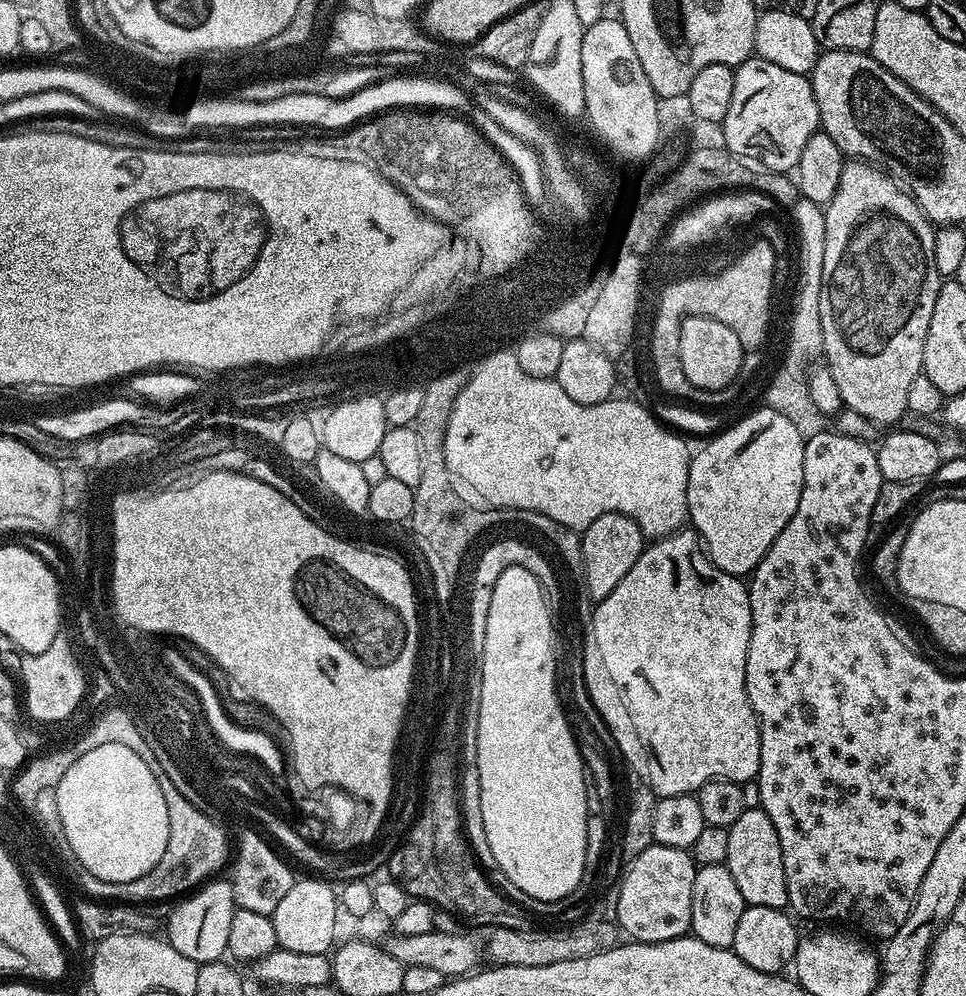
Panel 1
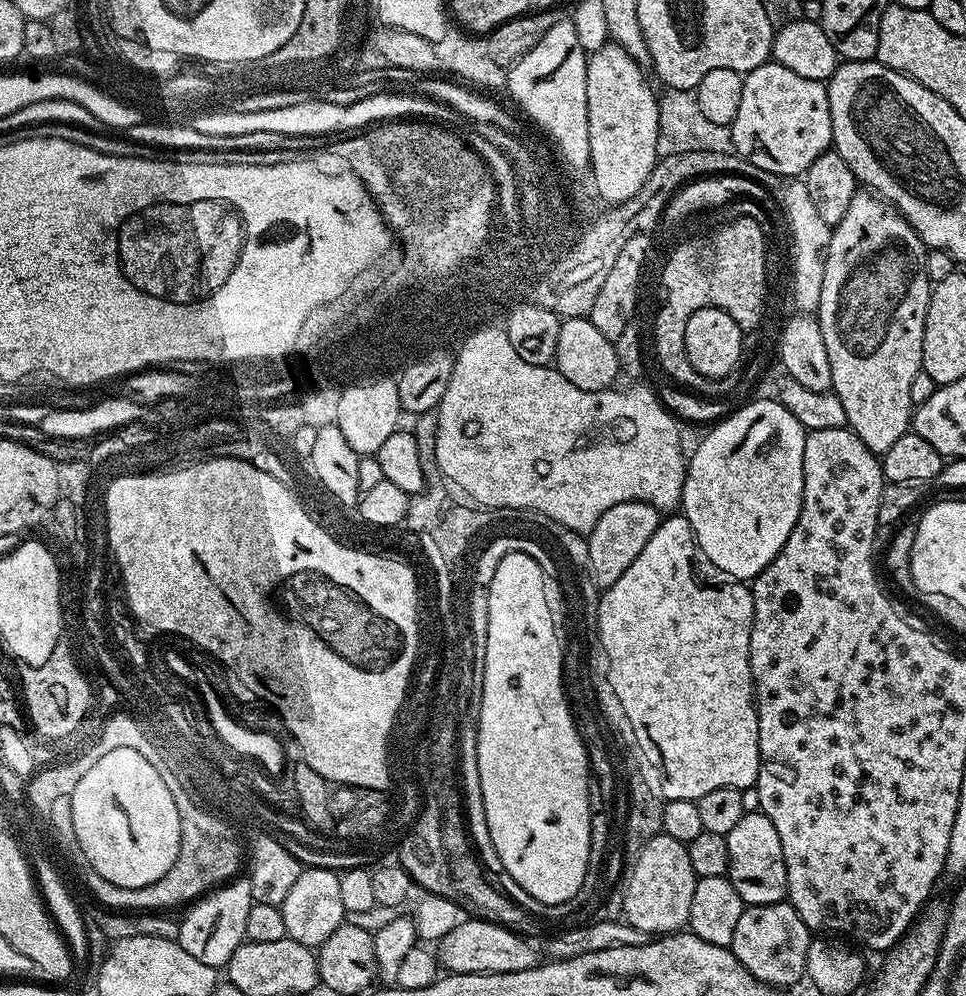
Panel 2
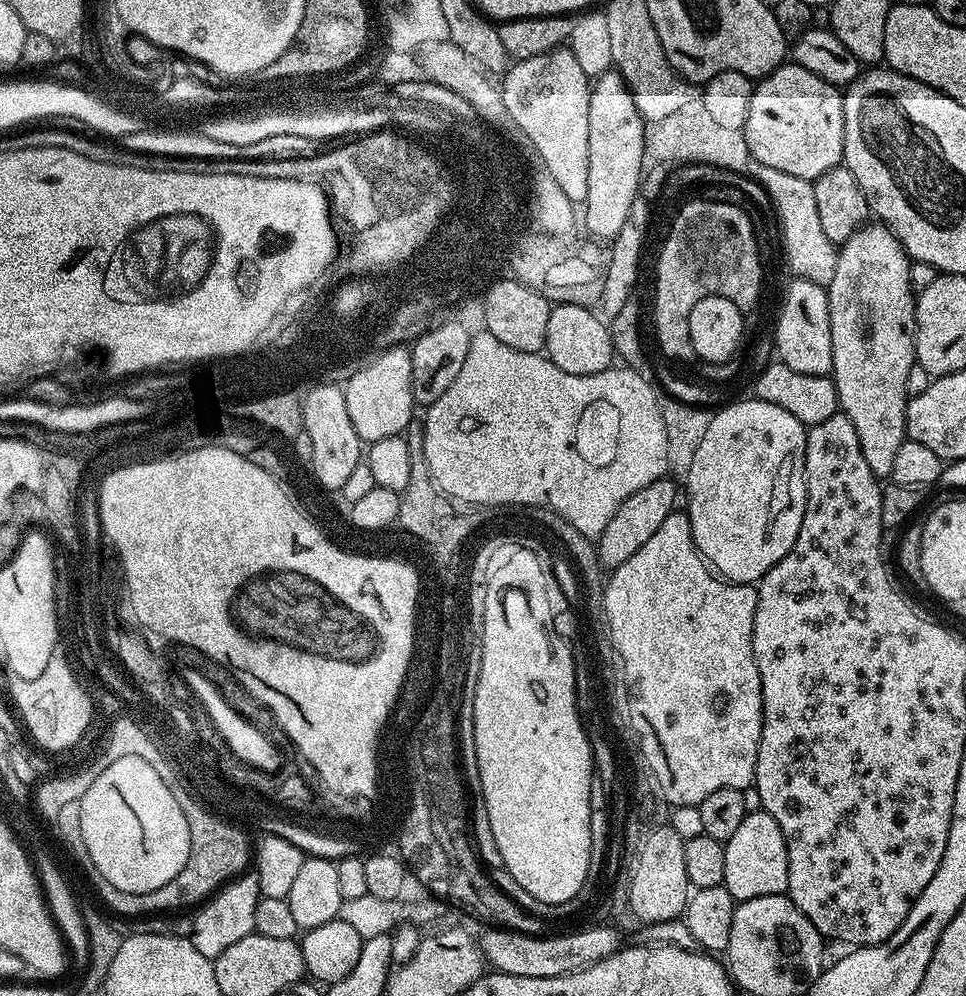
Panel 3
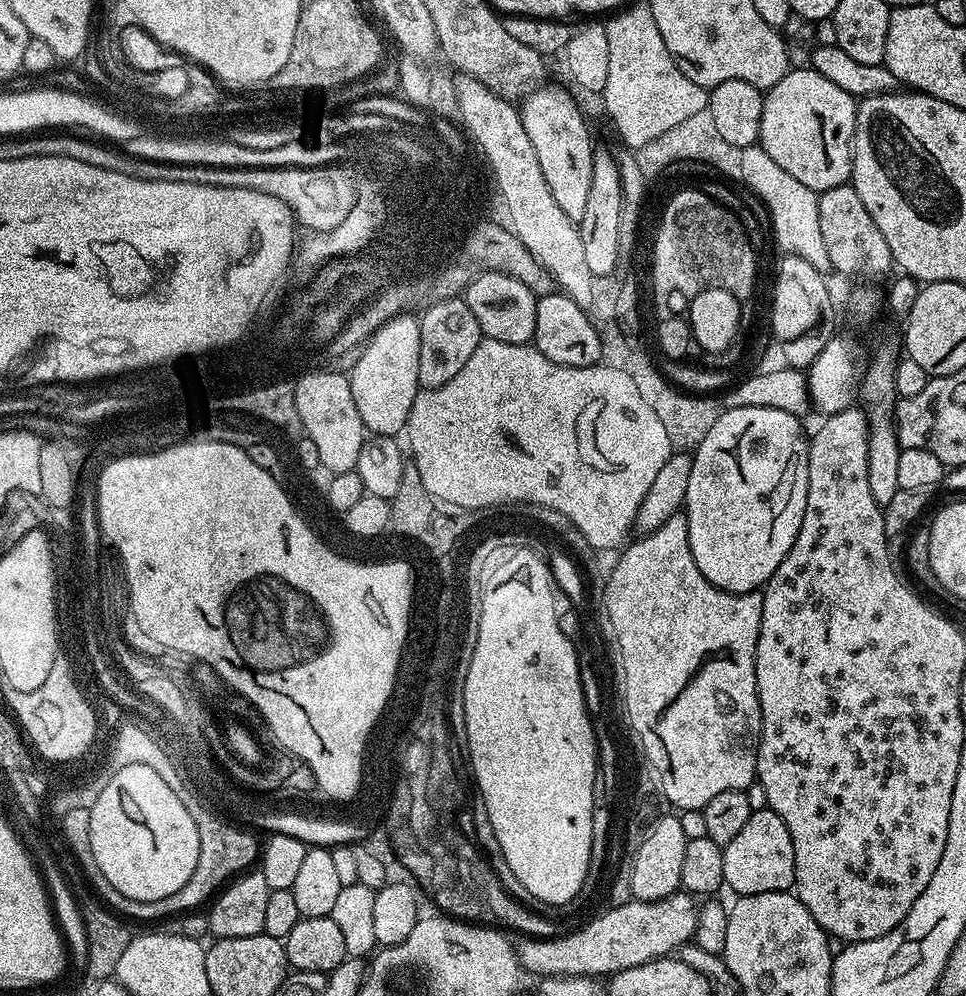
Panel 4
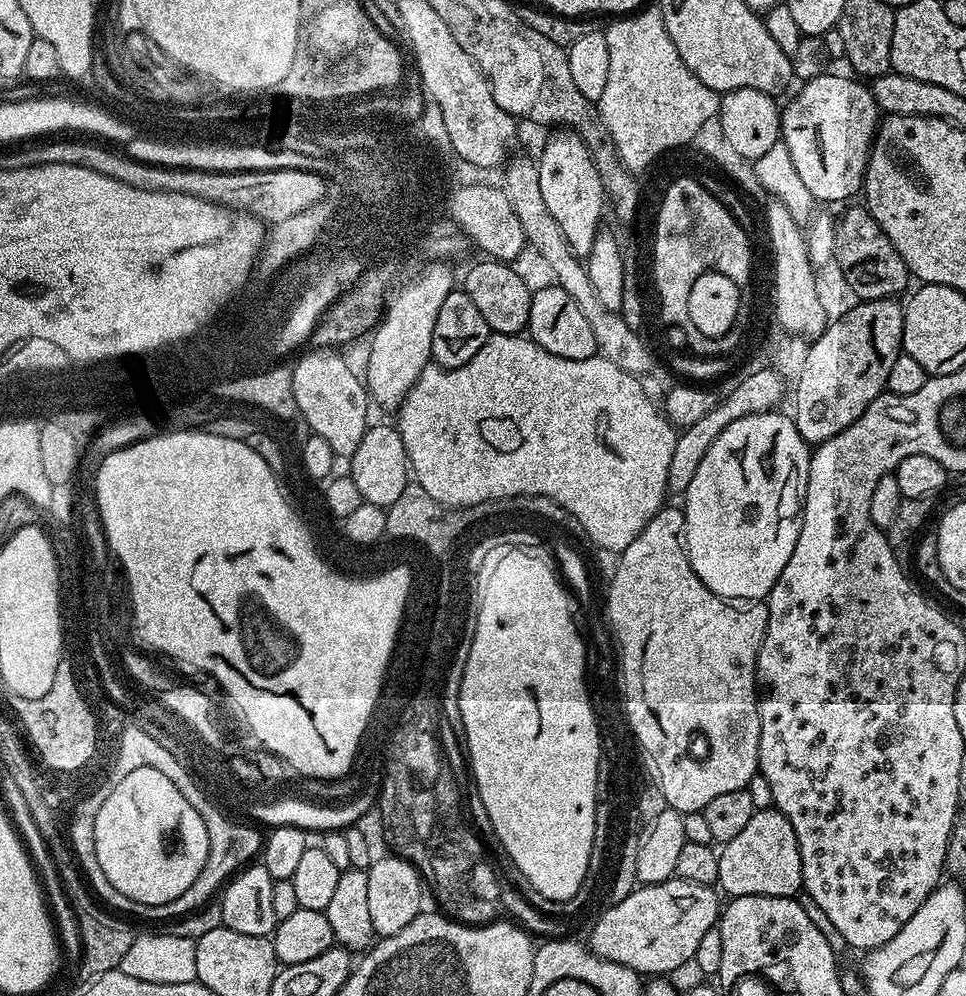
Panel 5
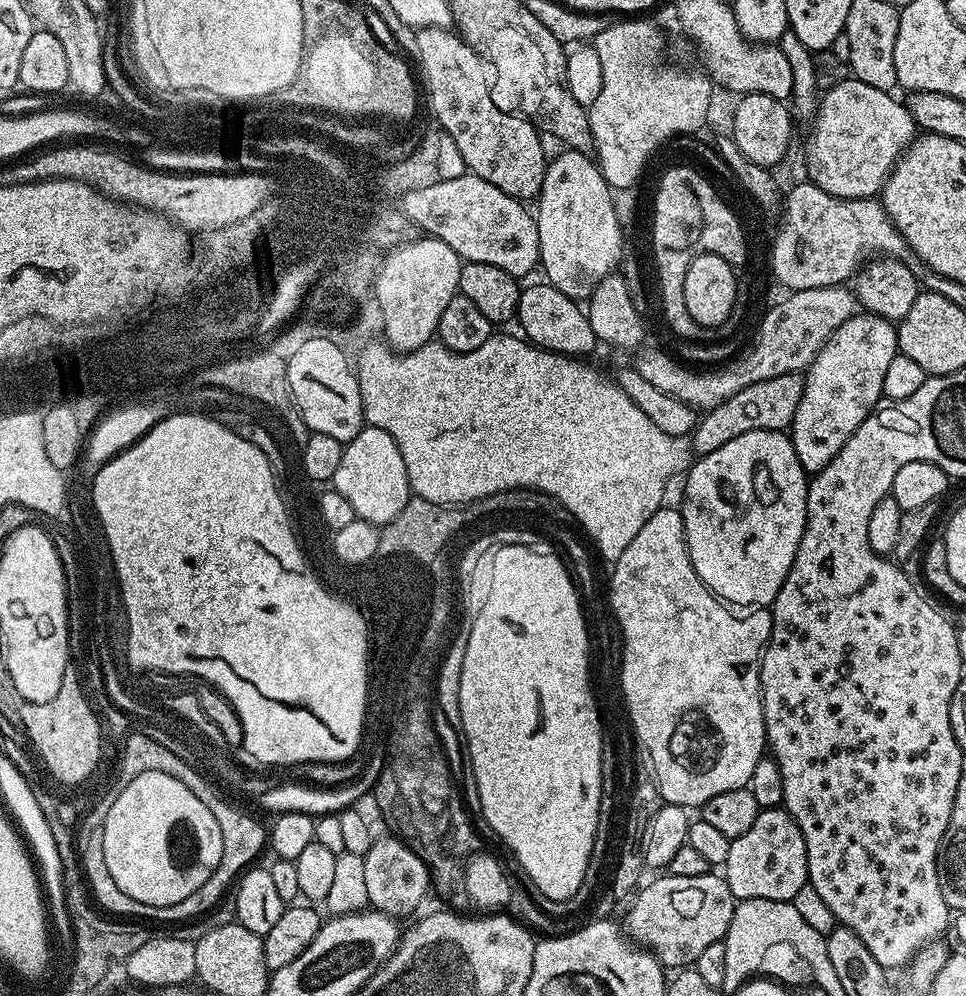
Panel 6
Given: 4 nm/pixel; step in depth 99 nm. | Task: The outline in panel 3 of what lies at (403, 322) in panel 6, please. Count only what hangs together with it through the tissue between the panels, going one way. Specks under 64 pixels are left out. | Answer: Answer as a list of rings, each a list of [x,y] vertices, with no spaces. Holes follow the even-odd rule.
[[[397,346],[381,352],[369,360],[343,385],[346,410],[350,410],[350,422],[358,430],[361,441],[399,436],[414,419],[412,399],[412,354],[407,347]]]

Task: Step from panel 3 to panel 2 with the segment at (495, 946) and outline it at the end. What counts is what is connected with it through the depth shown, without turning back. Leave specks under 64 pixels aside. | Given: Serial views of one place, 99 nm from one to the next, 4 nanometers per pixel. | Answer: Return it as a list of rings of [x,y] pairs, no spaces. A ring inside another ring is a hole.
[[[465,918],[450,934],[438,941],[438,960],[449,973],[517,972],[530,970],[541,963],[542,956],[528,940],[523,940],[511,927],[483,918]]]

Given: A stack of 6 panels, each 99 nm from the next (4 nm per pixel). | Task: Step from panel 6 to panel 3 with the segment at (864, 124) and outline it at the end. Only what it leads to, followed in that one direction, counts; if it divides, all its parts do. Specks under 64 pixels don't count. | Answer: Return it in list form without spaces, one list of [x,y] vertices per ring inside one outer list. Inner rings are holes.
[[[785,62],[753,87],[750,98],[750,114],[746,114],[746,126],[742,131],[749,147],[751,159],[762,162],[762,166],[771,166],[772,169],[782,170],[785,174],[794,174],[794,178],[817,180],[822,174],[826,174],[826,170],[841,167],[844,159],[844,98],[841,89],[837,85],[818,78],[818,74],[810,74],[810,70],[806,70],[801,64]]]

